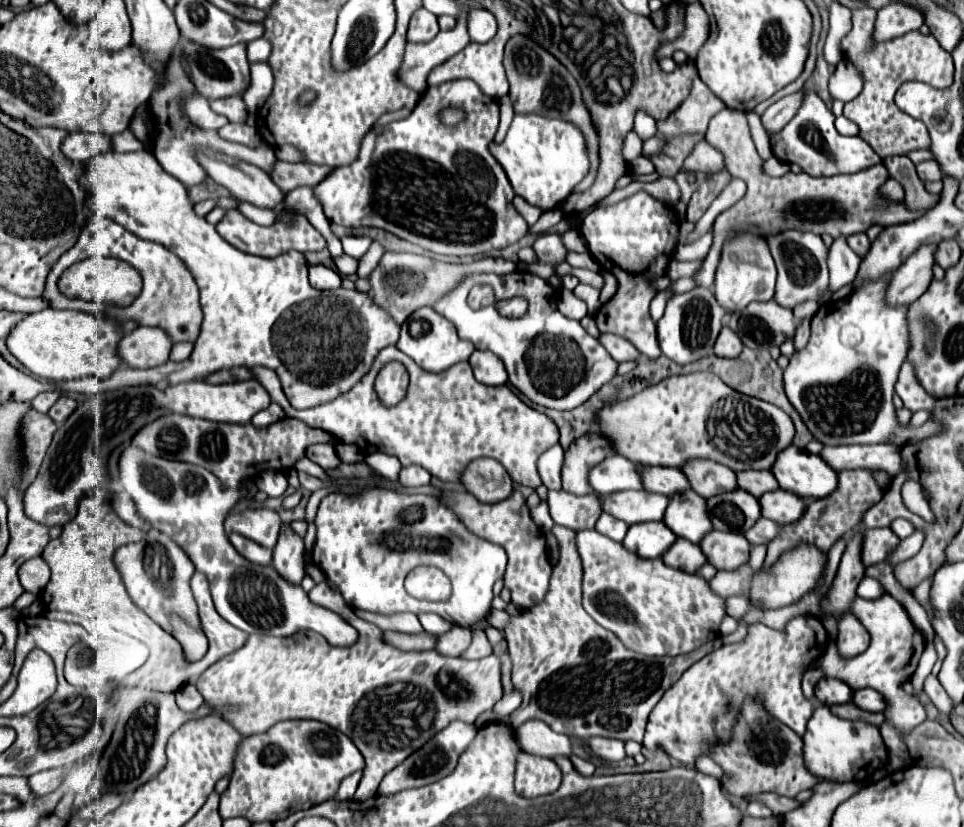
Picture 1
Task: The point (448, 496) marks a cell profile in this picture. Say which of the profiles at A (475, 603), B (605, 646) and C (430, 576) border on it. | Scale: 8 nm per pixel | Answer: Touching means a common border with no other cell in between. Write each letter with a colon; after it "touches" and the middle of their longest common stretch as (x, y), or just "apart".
A: touches (476, 535)
B: touches (545, 594)
C: apart

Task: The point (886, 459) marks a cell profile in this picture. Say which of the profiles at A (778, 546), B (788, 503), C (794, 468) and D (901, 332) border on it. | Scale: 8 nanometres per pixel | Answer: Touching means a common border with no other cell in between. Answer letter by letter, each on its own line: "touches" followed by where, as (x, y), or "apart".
A: touches (854, 469)
B: apart
C: touches (828, 463)
D: touches (864, 444)

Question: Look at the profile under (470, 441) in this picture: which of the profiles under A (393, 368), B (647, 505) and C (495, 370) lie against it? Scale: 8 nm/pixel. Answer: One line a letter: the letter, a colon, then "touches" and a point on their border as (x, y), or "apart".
A: touches (406, 387)
B: apart
C: touches (480, 381)

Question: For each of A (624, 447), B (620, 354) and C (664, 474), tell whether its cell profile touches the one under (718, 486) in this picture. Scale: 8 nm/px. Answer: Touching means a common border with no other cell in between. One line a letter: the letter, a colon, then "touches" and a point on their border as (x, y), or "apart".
A: touches (709, 459)
B: apart
C: touches (686, 476)

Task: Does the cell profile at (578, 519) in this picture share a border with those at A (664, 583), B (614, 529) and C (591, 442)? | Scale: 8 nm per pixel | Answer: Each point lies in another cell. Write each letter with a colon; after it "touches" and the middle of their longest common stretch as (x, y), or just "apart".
A: touches (584, 528)
B: touches (597, 519)
C: touches (577, 494)

